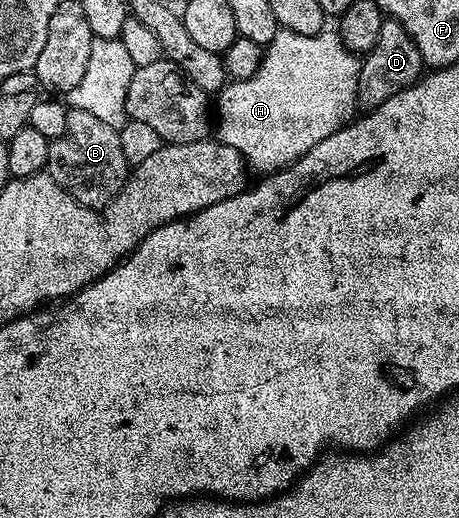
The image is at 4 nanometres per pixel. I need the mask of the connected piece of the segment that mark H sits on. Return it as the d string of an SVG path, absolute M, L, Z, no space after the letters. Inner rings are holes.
M278 28L275 39L264 46L259 71L246 81L230 80L216 98L216 136L227 147L235 147L250 170L258 169L258 174L268 175L278 169L286 169L307 155L315 143L323 143L327 135L335 135L335 131L354 120L358 112L356 109L359 109L357 92L361 61L358 54L352 53L343 44L336 32L329 32L299 35L290 29Z

